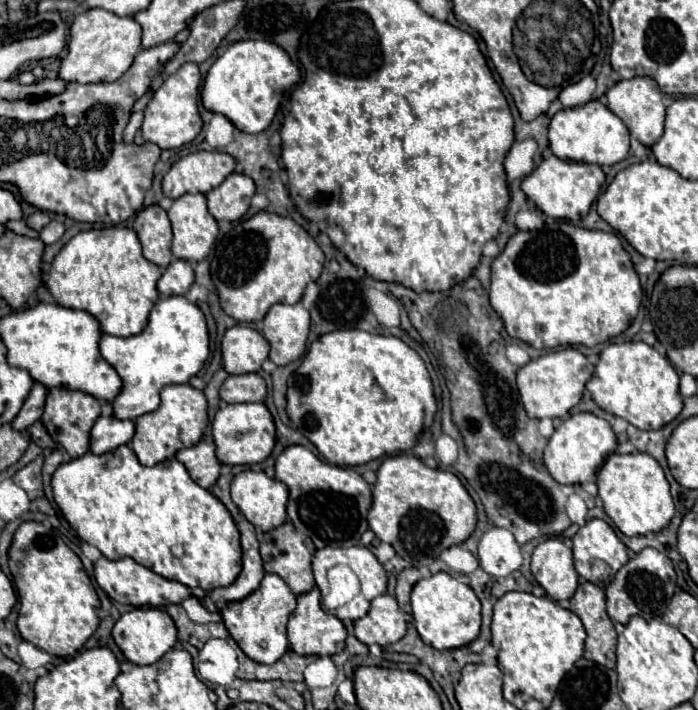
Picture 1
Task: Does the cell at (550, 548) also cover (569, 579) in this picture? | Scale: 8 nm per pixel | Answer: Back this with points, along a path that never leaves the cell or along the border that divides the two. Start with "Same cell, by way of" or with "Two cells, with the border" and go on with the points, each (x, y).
Same cell, by way of (566, 572)

